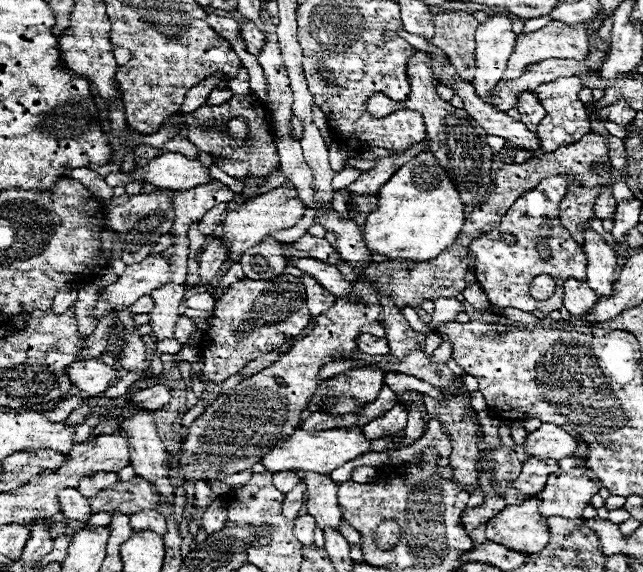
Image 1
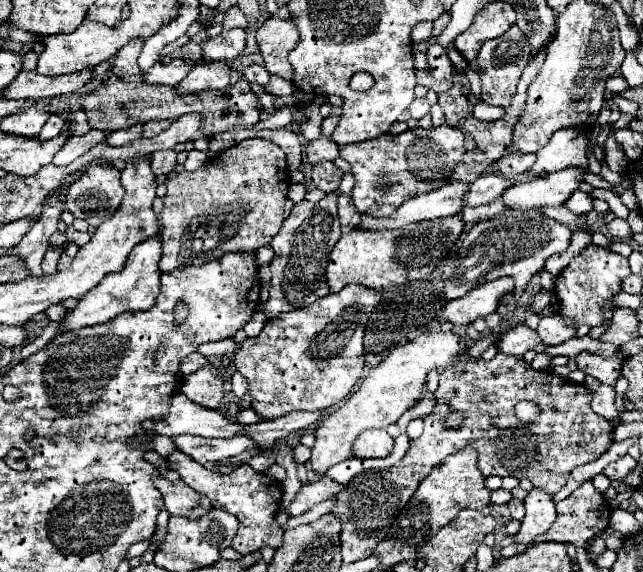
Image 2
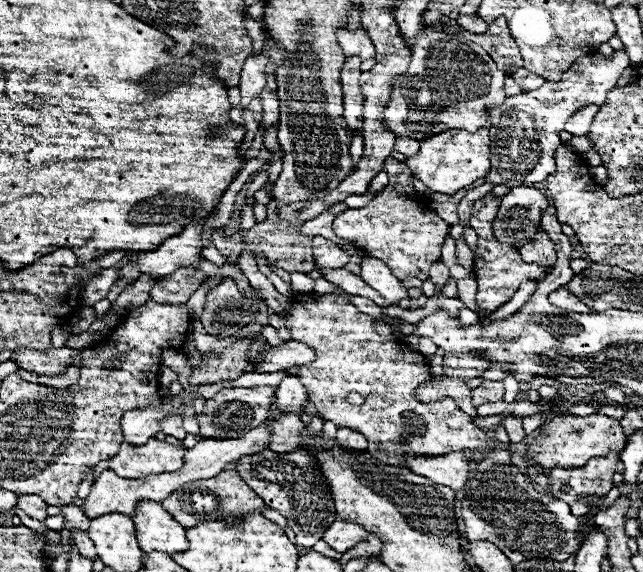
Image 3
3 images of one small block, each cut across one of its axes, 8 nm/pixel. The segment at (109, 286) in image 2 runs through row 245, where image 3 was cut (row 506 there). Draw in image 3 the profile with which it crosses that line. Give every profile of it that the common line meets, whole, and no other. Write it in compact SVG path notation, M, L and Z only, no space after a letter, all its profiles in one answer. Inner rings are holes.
M148 500L136 506L136 534L140 548L162 554L182 554L188 550L186 530L168 514L160 504L152 504Z

